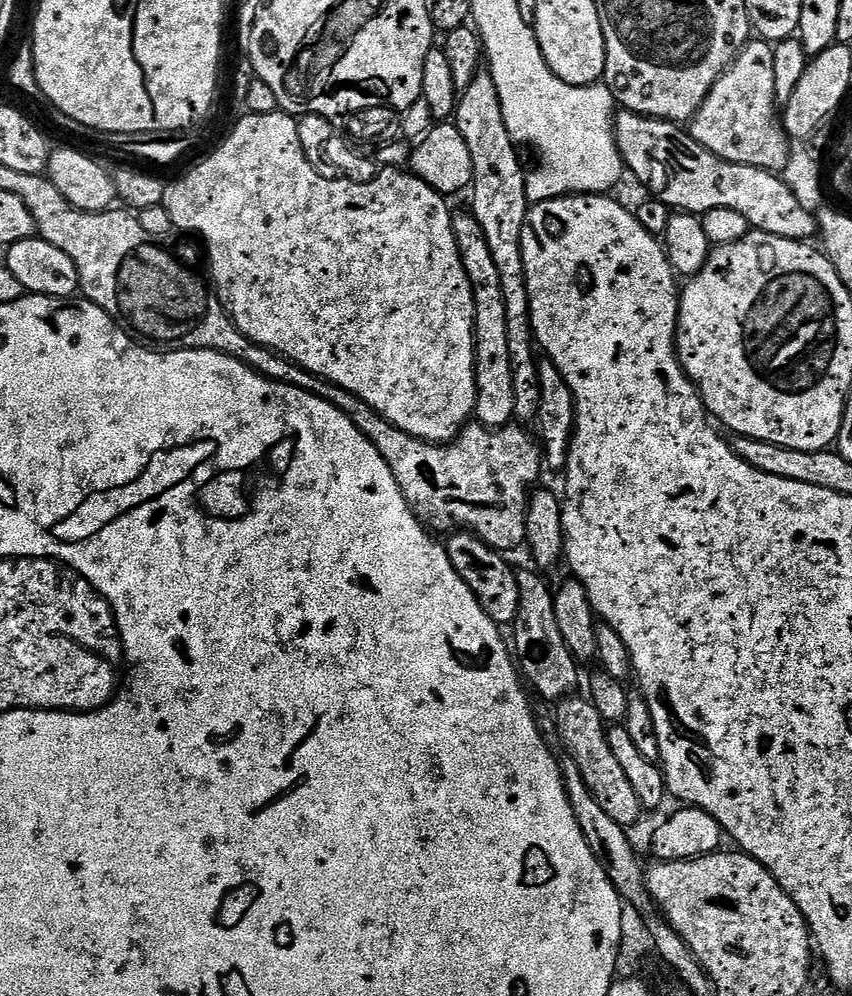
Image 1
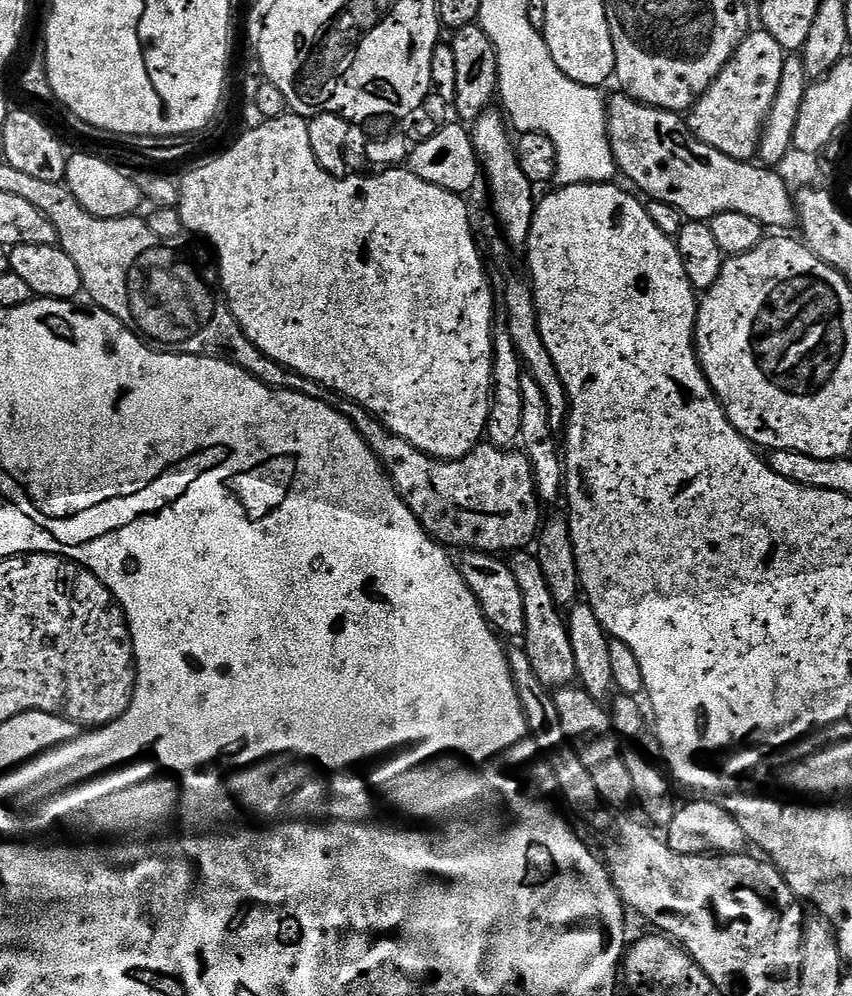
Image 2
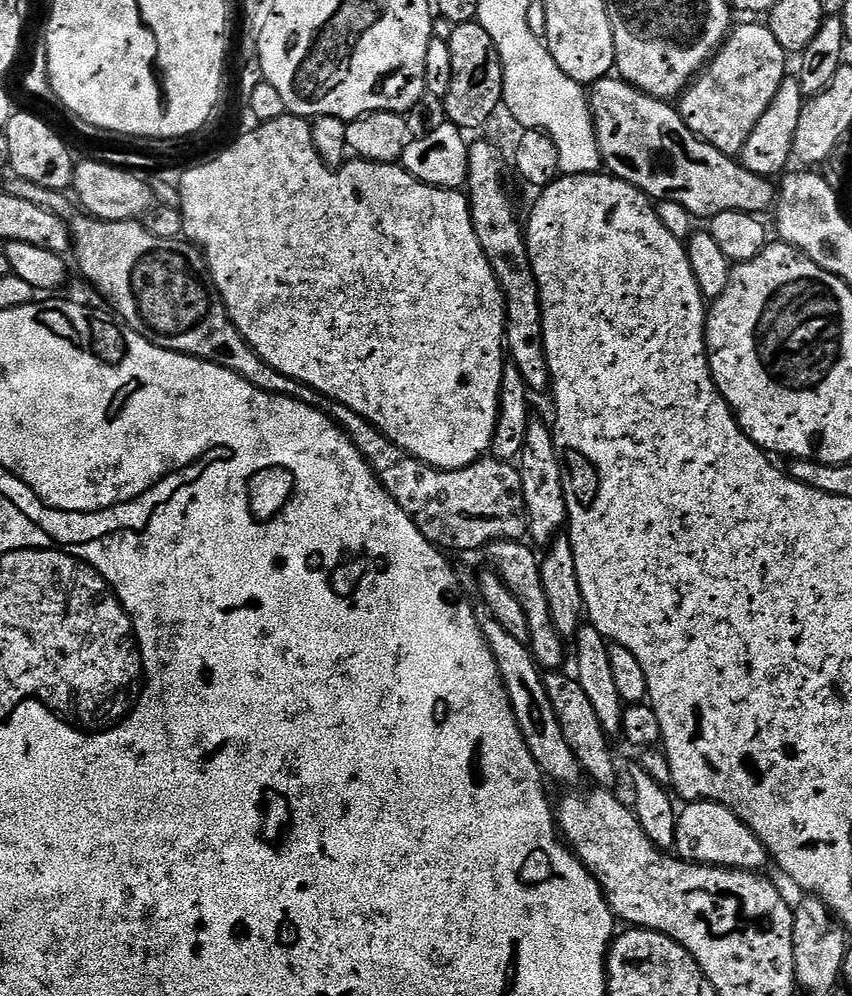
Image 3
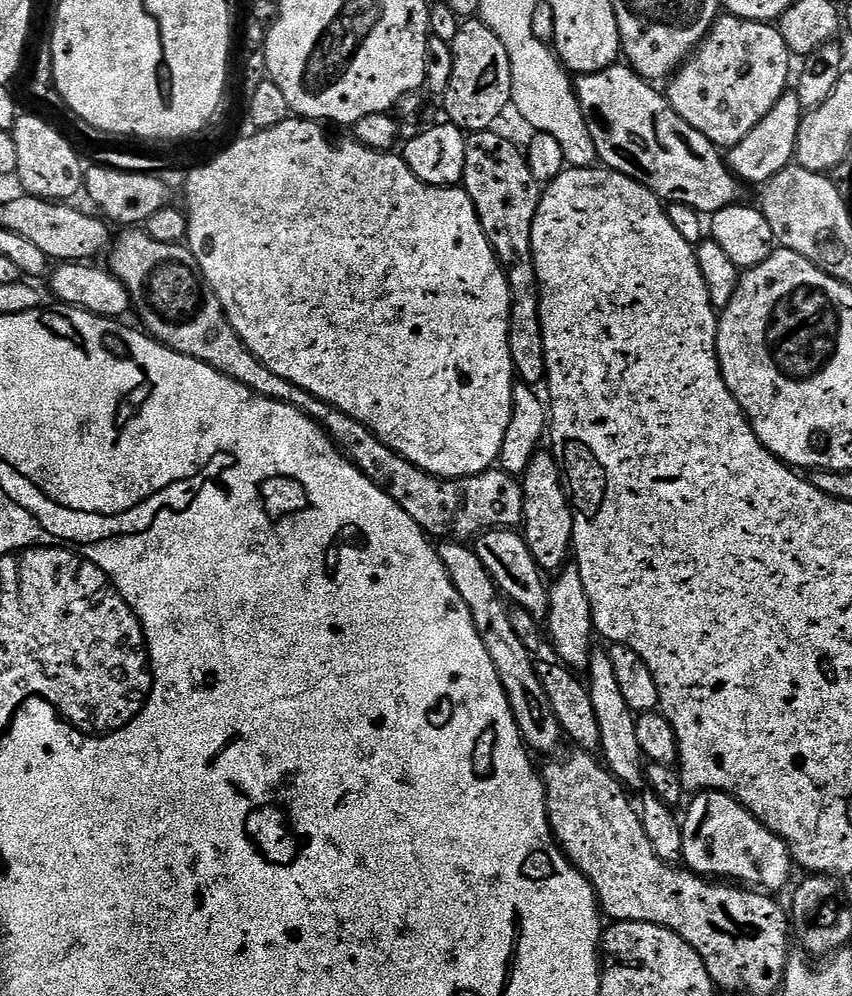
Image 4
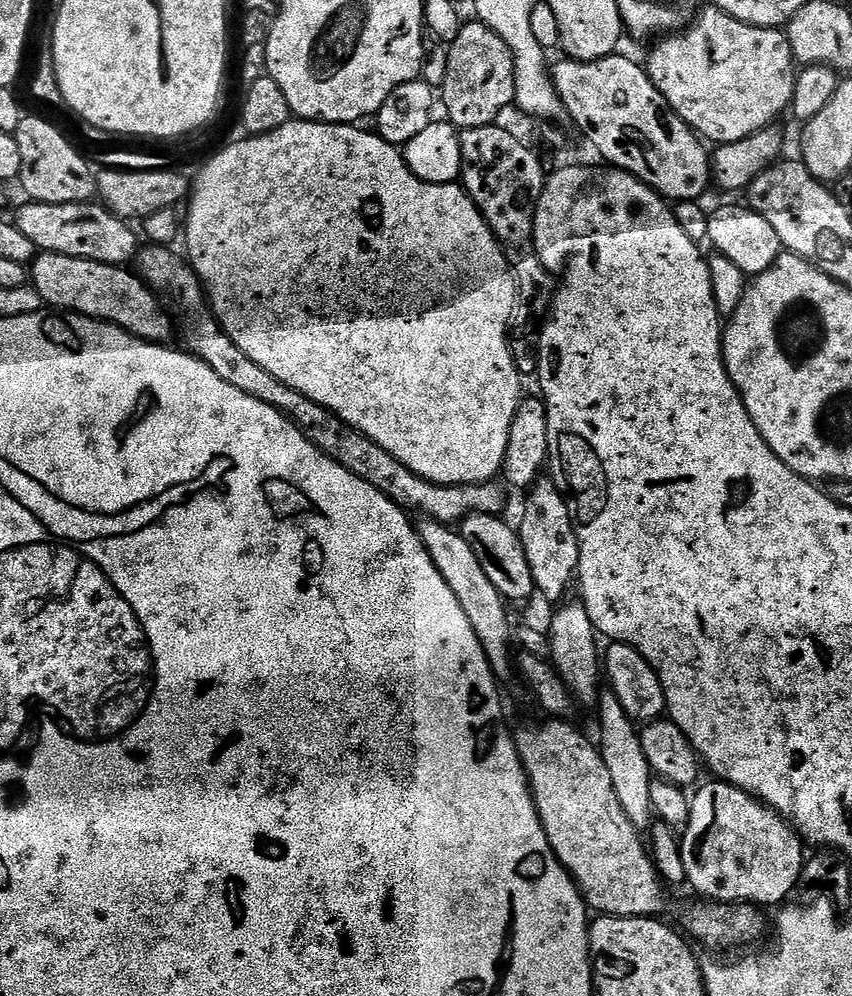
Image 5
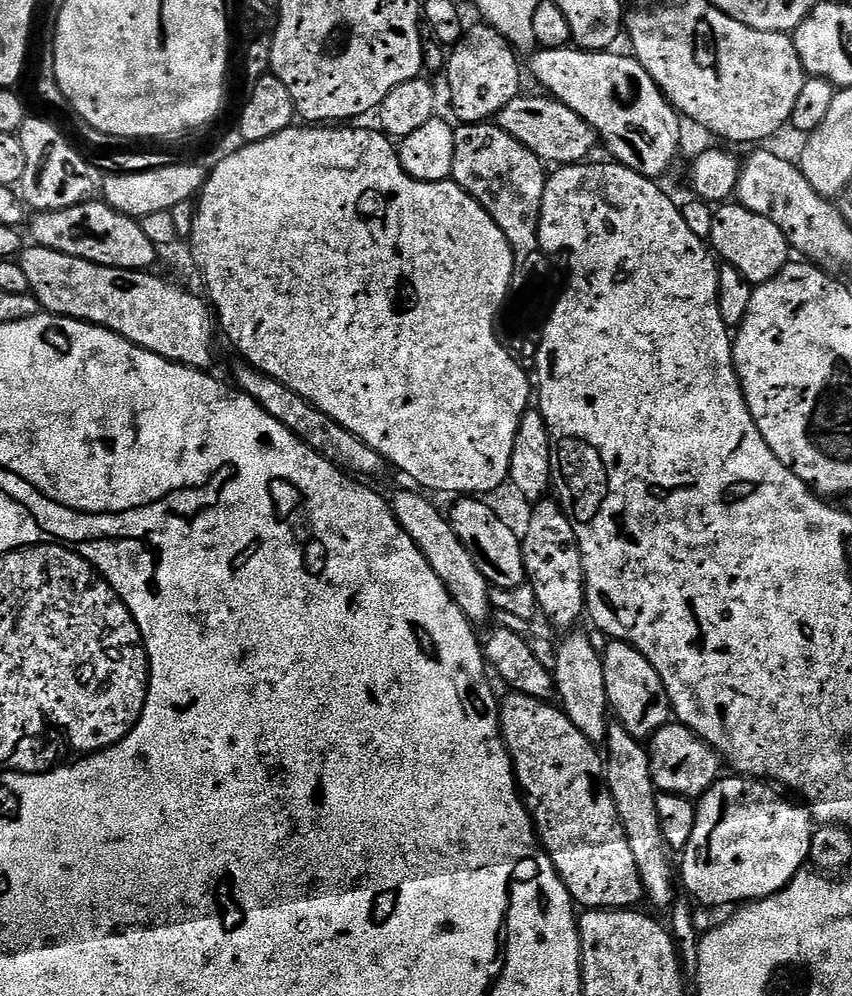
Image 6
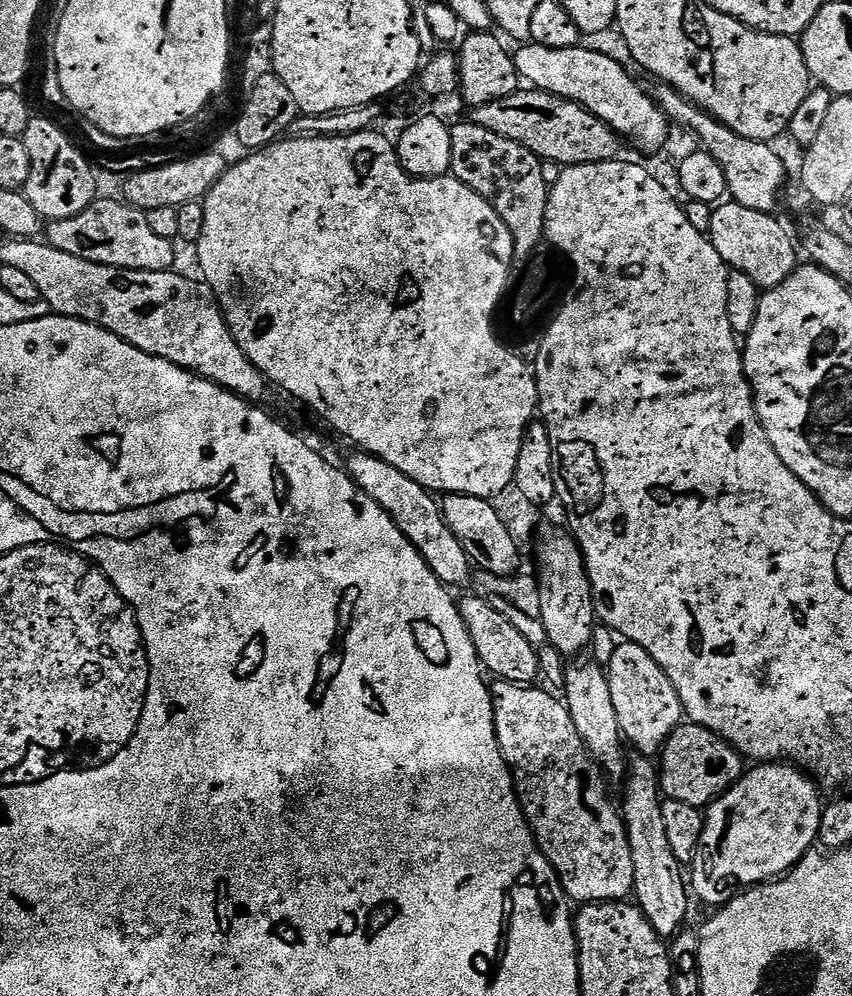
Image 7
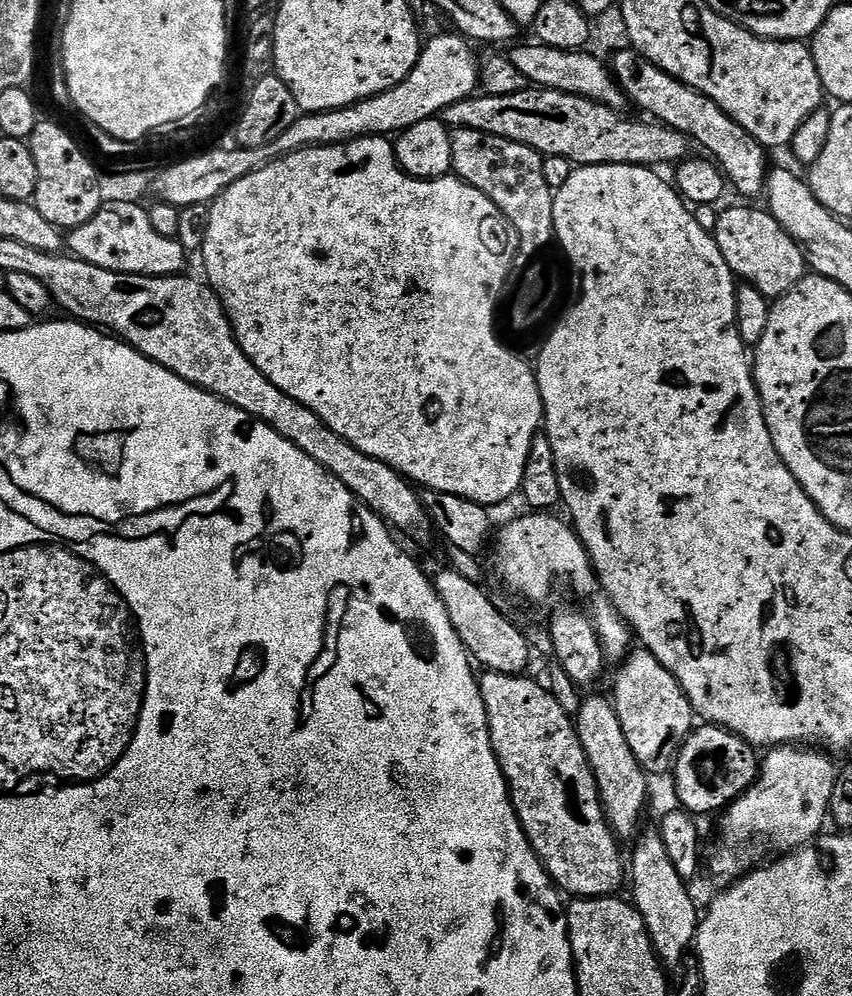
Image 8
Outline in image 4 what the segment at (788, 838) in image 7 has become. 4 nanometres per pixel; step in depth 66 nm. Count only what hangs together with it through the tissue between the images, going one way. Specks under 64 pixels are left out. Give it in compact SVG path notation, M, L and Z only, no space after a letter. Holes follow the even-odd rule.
M700 790L695 793L688 813L682 816L682 854L683 863L698 876L705 878L723 878L728 882L735 882L740 886L751 886L756 890L763 890L768 894L776 891L788 880L788 875L794 869L792 855L788 853L784 839L769 828L764 828L754 814L750 814L734 797L724 792L710 792Z

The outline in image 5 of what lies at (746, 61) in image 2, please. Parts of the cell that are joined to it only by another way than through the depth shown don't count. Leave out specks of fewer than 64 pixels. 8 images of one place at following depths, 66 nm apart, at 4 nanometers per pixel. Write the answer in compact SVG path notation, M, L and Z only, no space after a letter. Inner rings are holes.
M708 6L686 30L665 35L657 44L660 45L649 54L646 63L653 86L664 95L669 106L689 124L693 132L709 145L742 142L742 138L750 138L750 134L775 125L776 119L789 111L796 89L798 61L792 53L787 35L780 28L759 28L736 20L720 8Z

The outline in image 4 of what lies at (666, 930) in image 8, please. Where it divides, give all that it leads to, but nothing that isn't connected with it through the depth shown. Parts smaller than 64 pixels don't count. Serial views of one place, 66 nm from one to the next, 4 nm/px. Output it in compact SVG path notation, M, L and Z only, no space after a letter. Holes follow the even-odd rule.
M593 651L588 659L586 683L590 694L590 703L594 705L594 718L598 718L598 734L600 735L599 755L609 772L629 789L641 786L645 779L642 757L638 746L636 730L637 713L626 706L626 698L618 687L618 677L614 674L614 666L610 663L607 651Z

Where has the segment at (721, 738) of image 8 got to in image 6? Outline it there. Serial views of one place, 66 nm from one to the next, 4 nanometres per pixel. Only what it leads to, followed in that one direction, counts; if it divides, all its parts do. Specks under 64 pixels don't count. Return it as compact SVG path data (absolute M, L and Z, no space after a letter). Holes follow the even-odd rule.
M670 722L662 726L650 738L647 750L656 779L657 793L699 798L721 780L726 768L720 753L712 749L701 736L694 734L694 730L679 722Z

